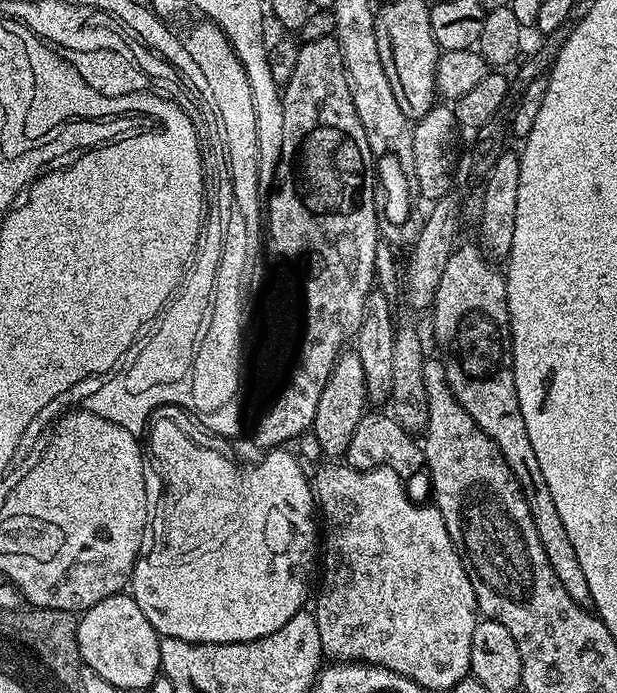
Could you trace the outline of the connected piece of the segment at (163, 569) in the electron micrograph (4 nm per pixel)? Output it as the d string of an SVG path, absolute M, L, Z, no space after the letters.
M153 412L147 425L146 437L152 447L152 456L157 460L159 471L165 468L167 472L162 474L162 480L172 480L172 496L176 496L176 508L172 508L172 528L168 528L168 544L164 544L164 552L151 549L147 554L141 555L132 568L130 581L130 595L136 599L142 614L146 614L146 622L154 626L161 637L169 636L175 640L185 640L191 644L237 644L238 642L250 642L258 638L266 638L266 634L274 634L294 614L298 614L305 607L304 599L308 596L308 579L312 576L312 567L318 564L318 505L316 497L312 495L312 486L309 473L305 465L293 453L288 453L283 447L265 451L264 456L257 464L249 468L239 468L231 455L222 453L204 452L204 448L196 448L196 444L188 444L184 440L184 432L176 432L176 424L172 420L166 420L164 416Z

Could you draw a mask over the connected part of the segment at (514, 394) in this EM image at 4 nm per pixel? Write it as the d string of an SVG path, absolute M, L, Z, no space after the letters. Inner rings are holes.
M457 243L446 262L438 284L436 296L430 305L432 312L432 332L436 335L436 344L440 347L439 359L444 365L444 380L450 386L456 401L478 422L478 426L491 438L494 446L498 446L500 456L510 466L514 478L524 495L526 506L530 506L530 518L534 518L534 530L538 530L538 542L542 542L542 550L546 550L546 558L550 558L550 566L554 570L558 582L562 582L566 594L583 606L591 605L590 585L586 582L586 574L582 566L578 566L578 554L566 534L566 526L562 526L562 518L554 507L554 498L546 487L546 478L538 467L538 457L534 454L534 445L530 442L530 434L526 434L526 422L522 422L522 406L518 406L518 390L514 390L514 374L512 373L512 323L508 313L506 298L506 276L500 272L495 263L480 251L479 243Z

